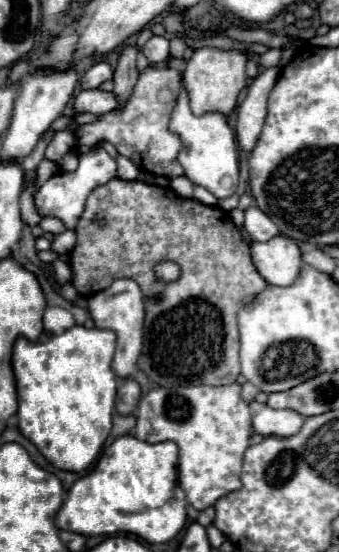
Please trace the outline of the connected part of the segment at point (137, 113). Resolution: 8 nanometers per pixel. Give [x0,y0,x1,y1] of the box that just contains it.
[77,68,183,180]

